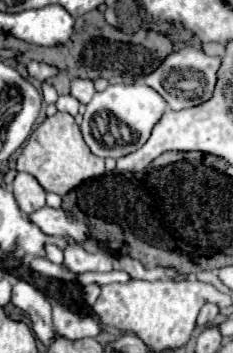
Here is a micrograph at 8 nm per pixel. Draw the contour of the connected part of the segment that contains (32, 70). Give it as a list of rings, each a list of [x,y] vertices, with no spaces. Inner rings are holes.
[[[29,60],[27,70],[29,70],[29,74],[31,74],[33,78],[37,78],[39,82],[45,82],[47,78],[51,78],[51,76],[59,74],[59,70],[57,70],[57,68],[53,68],[53,66],[45,64],[45,62],[35,62],[35,60]]]

